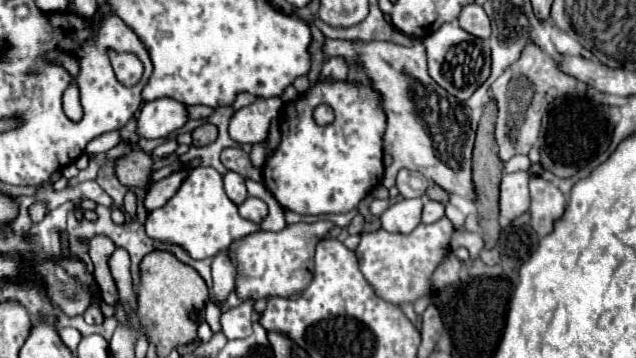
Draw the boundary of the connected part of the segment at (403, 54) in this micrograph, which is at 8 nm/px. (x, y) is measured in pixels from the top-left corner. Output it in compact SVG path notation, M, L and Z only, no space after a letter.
M327 40L325 56L343 56L347 62L361 62L373 88L383 98L387 114L387 132L383 136L383 150L393 156L393 164L385 168L383 186L391 188L401 168L417 170L425 178L449 194L459 194L465 200L475 202L473 178L471 178L471 152L477 122L471 120L463 104L443 90L429 74L425 60L425 46L417 40L415 46L397 46L391 42L345 42Z

